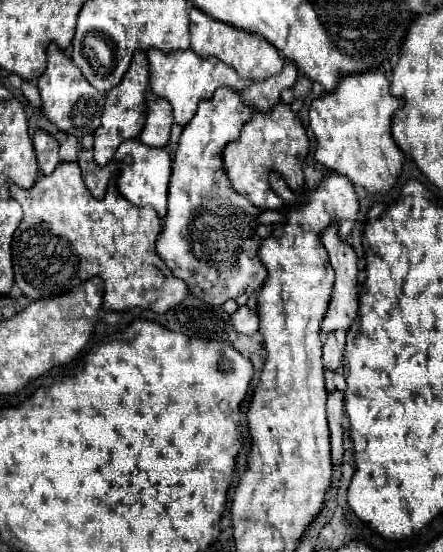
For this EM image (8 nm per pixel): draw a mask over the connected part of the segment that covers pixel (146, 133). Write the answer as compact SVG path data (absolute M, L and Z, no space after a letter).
M146 92L148 102L148 118L144 130L140 132L140 142L150 148L162 148L170 140L170 128L174 124L174 116L170 116L170 104L166 100L158 100L152 92Z

